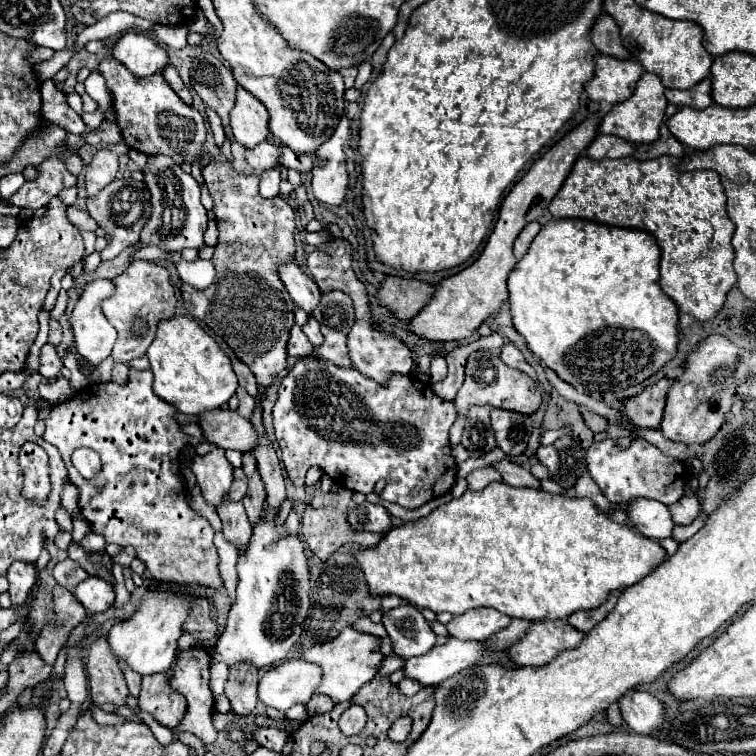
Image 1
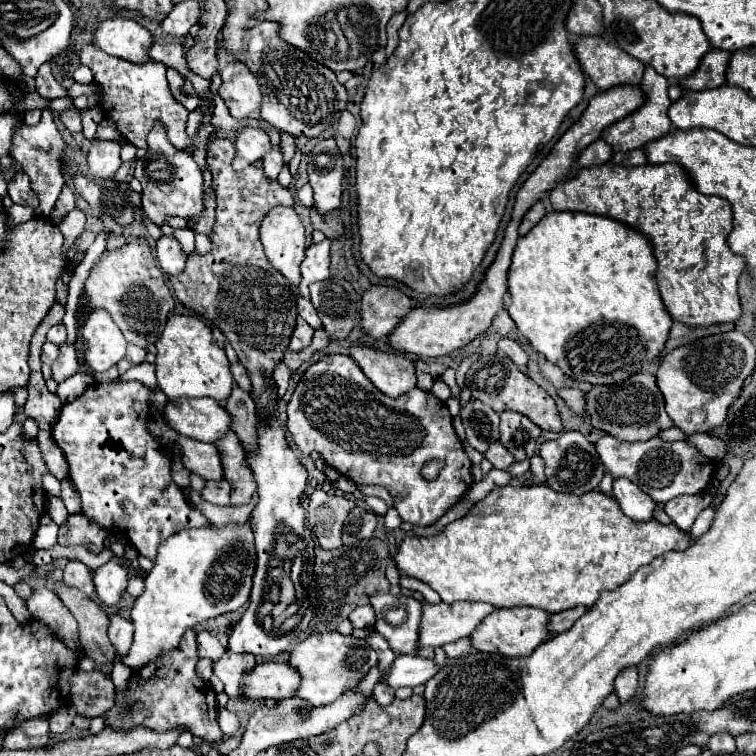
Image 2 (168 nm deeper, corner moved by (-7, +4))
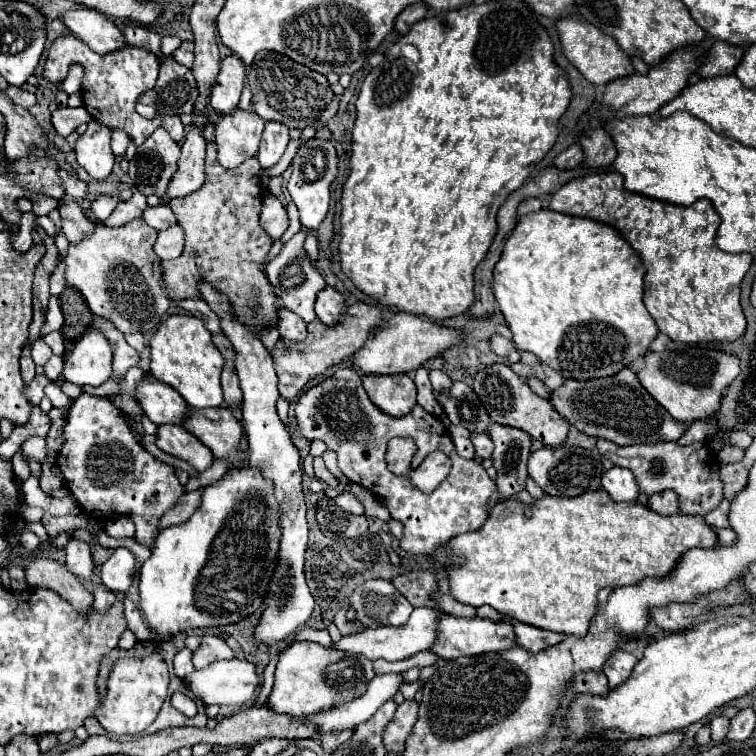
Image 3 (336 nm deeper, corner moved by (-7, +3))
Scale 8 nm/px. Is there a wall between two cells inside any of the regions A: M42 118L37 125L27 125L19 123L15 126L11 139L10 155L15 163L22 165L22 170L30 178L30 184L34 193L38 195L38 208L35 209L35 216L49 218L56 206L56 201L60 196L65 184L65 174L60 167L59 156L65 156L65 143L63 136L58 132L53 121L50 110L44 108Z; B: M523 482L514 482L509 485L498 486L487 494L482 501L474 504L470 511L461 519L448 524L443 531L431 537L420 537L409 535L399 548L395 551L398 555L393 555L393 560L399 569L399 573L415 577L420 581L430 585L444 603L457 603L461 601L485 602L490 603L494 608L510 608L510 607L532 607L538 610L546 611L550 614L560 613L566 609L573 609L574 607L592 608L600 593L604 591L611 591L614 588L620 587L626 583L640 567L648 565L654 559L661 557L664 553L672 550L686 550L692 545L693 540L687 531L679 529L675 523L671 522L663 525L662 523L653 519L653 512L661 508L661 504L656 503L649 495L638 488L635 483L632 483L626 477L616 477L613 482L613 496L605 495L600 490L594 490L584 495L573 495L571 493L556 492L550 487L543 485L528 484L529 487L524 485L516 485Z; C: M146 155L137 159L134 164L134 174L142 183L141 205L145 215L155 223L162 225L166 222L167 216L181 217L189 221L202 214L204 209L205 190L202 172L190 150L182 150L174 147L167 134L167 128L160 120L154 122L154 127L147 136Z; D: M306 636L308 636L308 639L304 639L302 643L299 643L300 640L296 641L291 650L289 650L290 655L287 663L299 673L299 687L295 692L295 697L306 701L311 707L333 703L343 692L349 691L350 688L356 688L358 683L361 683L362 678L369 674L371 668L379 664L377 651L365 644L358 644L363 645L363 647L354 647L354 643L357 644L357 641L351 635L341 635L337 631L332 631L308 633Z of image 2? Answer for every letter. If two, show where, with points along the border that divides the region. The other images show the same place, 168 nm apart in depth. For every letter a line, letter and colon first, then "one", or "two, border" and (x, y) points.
A: one
B: two, border (613, 495), (621, 510), (629, 518), (640, 521), (653, 519)
C: one
D: one

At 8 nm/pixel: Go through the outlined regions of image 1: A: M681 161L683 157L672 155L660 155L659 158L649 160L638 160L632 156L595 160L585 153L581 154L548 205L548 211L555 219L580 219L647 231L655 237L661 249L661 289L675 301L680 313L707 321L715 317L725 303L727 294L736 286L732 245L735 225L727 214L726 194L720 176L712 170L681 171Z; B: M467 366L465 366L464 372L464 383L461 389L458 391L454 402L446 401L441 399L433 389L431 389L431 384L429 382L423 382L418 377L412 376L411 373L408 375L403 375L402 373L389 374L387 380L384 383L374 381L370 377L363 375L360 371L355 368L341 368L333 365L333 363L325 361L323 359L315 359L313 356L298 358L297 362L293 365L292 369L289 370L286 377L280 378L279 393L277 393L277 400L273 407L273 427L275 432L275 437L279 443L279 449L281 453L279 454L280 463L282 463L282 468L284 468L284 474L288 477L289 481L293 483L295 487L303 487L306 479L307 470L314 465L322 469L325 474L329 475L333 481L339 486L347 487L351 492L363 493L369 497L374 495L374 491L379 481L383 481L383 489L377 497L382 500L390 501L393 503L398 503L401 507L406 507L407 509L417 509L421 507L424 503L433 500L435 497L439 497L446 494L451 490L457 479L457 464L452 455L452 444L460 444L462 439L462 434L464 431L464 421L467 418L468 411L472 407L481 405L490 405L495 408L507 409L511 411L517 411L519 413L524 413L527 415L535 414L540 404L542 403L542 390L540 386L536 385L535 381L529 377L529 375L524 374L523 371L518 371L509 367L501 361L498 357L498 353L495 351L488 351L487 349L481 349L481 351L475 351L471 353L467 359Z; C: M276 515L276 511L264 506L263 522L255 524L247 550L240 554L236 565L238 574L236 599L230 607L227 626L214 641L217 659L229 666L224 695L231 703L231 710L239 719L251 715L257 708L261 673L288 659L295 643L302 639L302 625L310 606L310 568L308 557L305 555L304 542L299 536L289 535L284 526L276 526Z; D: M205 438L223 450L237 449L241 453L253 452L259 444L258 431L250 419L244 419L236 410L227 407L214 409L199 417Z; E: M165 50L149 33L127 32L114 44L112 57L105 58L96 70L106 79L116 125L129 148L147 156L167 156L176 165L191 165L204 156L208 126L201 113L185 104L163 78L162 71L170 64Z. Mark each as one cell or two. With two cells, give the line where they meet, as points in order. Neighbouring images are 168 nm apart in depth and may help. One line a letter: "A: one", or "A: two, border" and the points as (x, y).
A: one
B: two, border (454, 402), (455, 417), (449, 429), (449, 442), (451, 444)
C: two, border (229, 668), (239, 662), (248, 662), (262, 671)
D: one
E: two, border (111, 57), (122, 62), (138, 76), (161, 74)

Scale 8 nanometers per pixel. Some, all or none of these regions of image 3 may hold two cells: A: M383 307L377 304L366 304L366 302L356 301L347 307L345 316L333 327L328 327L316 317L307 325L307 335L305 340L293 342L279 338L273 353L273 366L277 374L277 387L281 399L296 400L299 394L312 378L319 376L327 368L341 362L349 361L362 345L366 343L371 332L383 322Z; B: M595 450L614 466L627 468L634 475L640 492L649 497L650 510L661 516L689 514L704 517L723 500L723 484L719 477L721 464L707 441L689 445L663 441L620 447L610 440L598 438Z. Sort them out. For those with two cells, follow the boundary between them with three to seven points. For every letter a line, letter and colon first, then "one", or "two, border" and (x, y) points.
A: one
B: two, border (648, 496), (664, 489), (672, 490), (676, 494), (681, 513)

